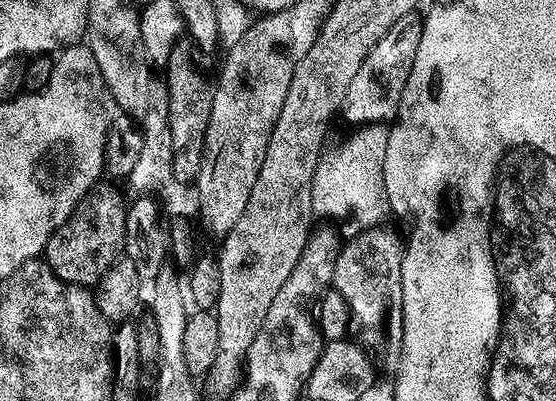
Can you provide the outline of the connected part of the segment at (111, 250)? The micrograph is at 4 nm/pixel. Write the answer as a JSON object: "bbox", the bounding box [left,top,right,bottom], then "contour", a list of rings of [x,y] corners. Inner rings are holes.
{"bbox":[43,188,127,286],"contour":[[[94,188],[93,192],[89,193],[77,204],[75,211],[67,219],[67,223],[63,223],[63,227],[59,227],[55,231],[55,235],[51,235],[51,239],[45,245],[43,254],[45,264],[48,265],[49,270],[59,280],[64,281],[67,285],[96,286],[101,278],[105,276],[105,272],[122,256],[125,247],[127,205],[126,202],[121,202],[121,197],[115,190],[101,188]]]}

